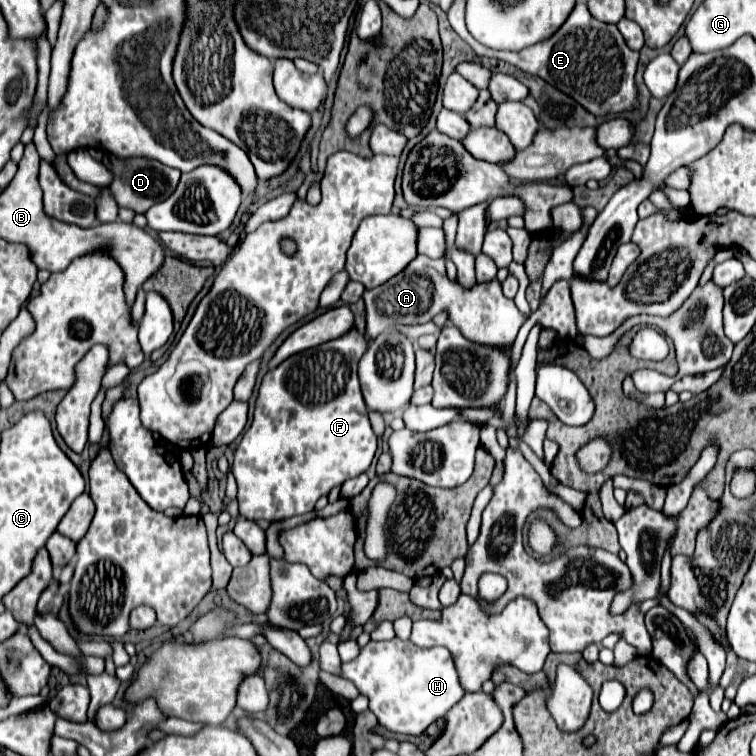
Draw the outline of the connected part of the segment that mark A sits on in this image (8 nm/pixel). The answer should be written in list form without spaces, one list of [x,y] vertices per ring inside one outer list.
[[[418,255],[402,273],[388,283],[364,293],[366,303],[366,333],[372,337],[380,333],[398,331],[400,325],[422,325],[432,321],[442,309],[448,311],[448,319],[462,331],[462,335],[474,343],[508,347],[514,343],[518,329],[524,325],[526,315],[516,303],[502,293],[502,285],[494,279],[490,283],[462,289],[456,281],[446,277],[444,259],[430,259]]]

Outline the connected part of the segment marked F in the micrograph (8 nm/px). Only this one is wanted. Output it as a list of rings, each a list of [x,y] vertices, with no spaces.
[[[352,327],[338,339],[288,357],[264,375],[254,405],[252,425],[242,435],[232,463],[232,473],[238,483],[240,515],[250,521],[264,519],[274,523],[310,513],[320,497],[326,497],[336,485],[342,485],[346,479],[370,467],[376,453],[376,435],[358,381],[358,363],[368,345],[364,335]]]

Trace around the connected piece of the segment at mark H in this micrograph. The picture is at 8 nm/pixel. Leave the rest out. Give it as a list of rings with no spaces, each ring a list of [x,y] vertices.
[[[398,637],[392,641],[368,641],[356,661],[342,663],[342,677],[350,679],[360,689],[360,693],[370,699],[370,711],[378,717],[380,725],[402,735],[422,735],[434,721],[446,717],[448,709],[452,709],[452,705],[456,705],[466,695],[448,649],[422,649],[412,641],[402,641]]]

